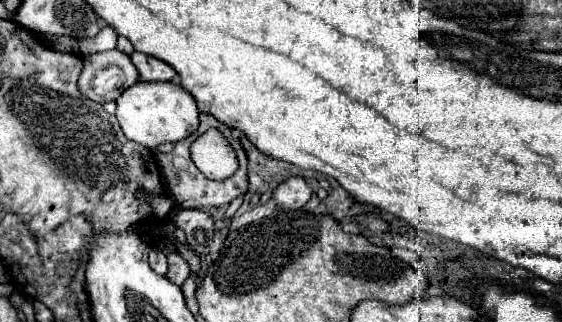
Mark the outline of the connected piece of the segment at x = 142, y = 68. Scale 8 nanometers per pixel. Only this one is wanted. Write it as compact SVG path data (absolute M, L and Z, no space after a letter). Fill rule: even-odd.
M133 52L131 54L131 60L137 66L143 82L157 82L157 80L167 82L167 80L173 80L175 78L173 68L169 64L153 58L153 56L145 56L141 52Z

